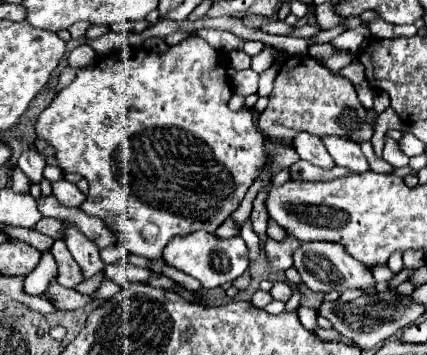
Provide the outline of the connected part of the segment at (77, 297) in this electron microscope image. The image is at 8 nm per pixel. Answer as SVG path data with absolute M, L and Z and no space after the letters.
M52 280L50 288L46 290L46 294L52 298L54 306L58 310L76 310L76 308L84 308L86 304L90 304L94 300L94 296L82 296L76 290L66 290L64 286L60 286L56 280Z

